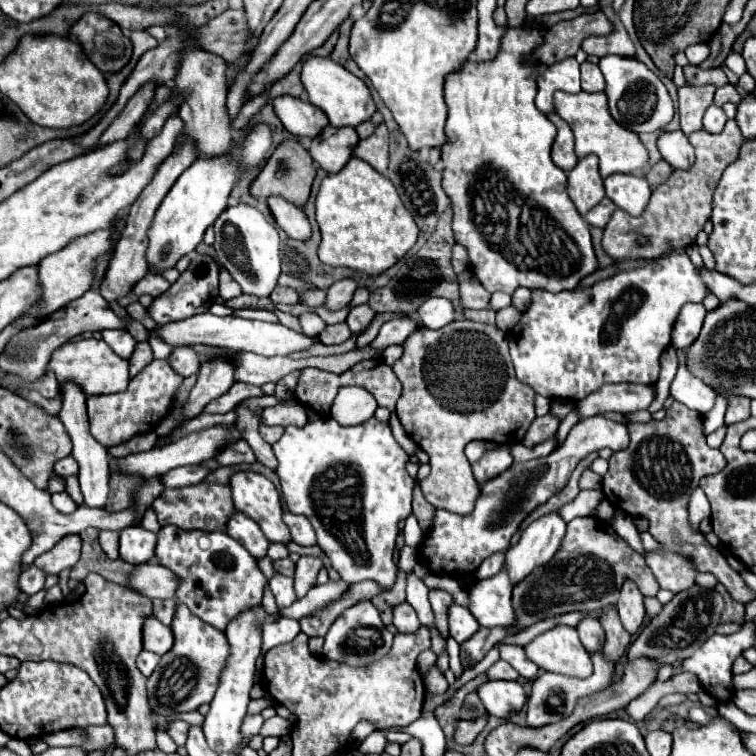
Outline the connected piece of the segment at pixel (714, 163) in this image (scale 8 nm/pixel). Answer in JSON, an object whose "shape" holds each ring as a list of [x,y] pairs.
{"shape":[[[729,119],[719,135],[697,131],[689,135],[689,141],[695,147],[695,157],[697,157],[695,165],[687,171],[675,171],[665,185],[659,185],[651,193],[651,201],[641,217],[633,217],[621,209],[613,213],[601,239],[601,247],[611,259],[615,261],[657,259],[671,251],[685,249],[695,241],[697,233],[711,217],[713,191],[727,165],[739,157],[739,147],[743,145],[743,133],[737,121]]]}

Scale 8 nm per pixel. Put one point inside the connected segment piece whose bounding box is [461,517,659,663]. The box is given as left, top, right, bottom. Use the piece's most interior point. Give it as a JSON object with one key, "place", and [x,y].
{"place":[586,574]}

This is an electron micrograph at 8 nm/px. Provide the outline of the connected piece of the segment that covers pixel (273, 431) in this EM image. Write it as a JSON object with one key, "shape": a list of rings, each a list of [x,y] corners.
{"shape":[[[261,425],[261,437],[265,437],[265,441],[269,445],[273,445],[277,439],[281,439],[283,435],[283,427],[267,427],[267,425]]]}

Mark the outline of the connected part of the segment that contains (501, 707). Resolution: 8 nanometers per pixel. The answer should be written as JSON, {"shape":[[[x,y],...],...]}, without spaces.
{"shape":[[[485,681],[477,689],[477,695],[489,715],[503,719],[517,713],[527,699],[523,687],[517,681]]]}

